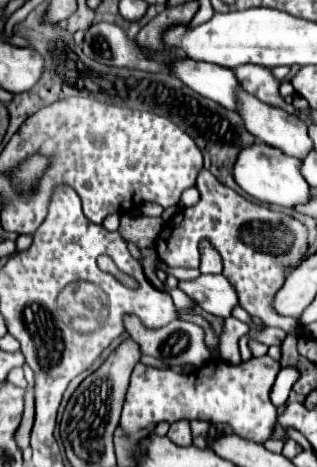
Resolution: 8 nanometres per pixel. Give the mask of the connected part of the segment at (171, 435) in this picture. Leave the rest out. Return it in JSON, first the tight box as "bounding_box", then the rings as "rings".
{"bounding_box":[168,419,192,447],"rings":[[[180,419],[176,423],[170,425],[168,431],[168,439],[174,441],[180,447],[188,447],[192,445],[192,429],[190,429],[190,421],[188,419]]]}

